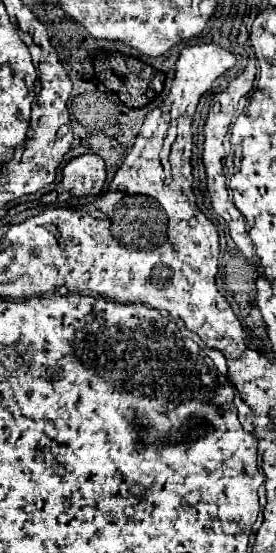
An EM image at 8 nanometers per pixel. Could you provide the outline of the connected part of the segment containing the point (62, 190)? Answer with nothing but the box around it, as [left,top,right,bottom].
[40,154,106,204]

